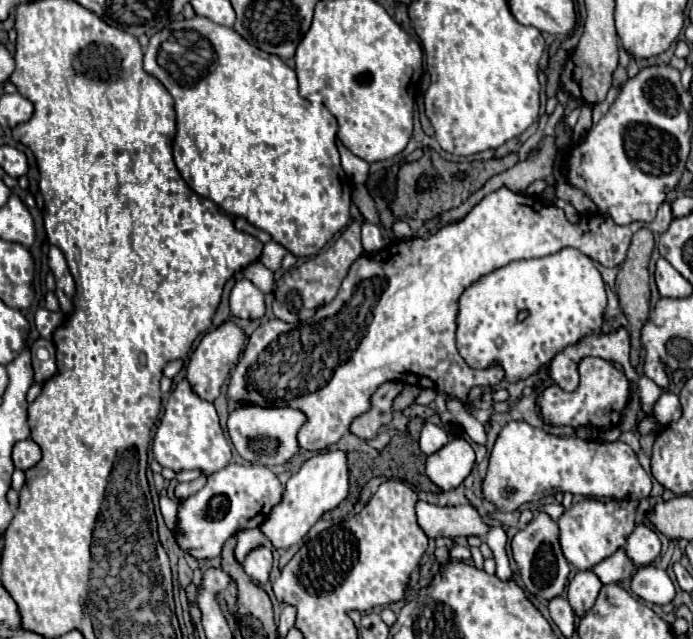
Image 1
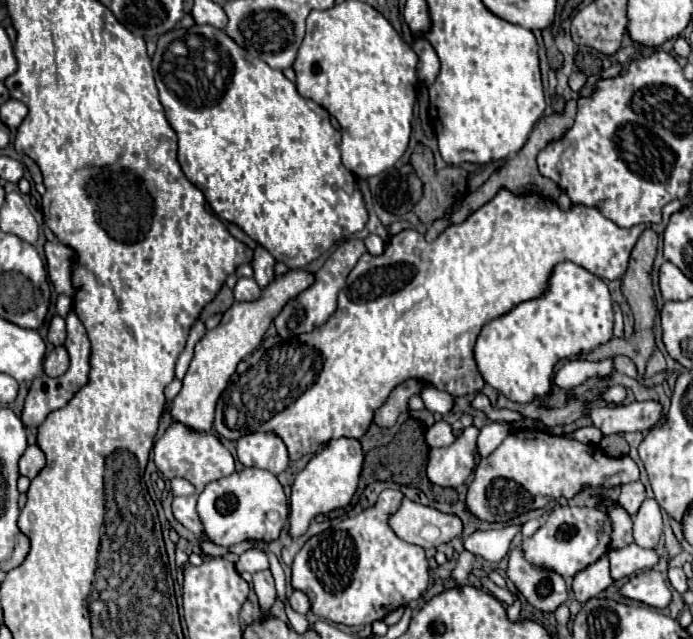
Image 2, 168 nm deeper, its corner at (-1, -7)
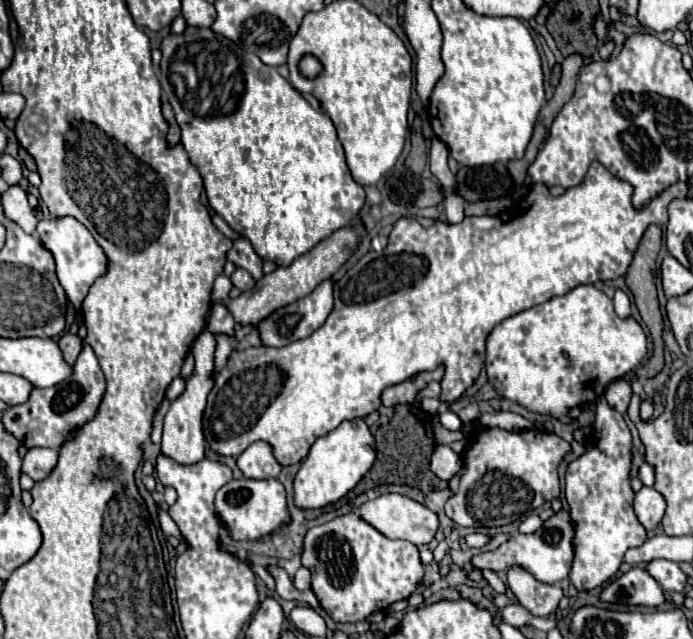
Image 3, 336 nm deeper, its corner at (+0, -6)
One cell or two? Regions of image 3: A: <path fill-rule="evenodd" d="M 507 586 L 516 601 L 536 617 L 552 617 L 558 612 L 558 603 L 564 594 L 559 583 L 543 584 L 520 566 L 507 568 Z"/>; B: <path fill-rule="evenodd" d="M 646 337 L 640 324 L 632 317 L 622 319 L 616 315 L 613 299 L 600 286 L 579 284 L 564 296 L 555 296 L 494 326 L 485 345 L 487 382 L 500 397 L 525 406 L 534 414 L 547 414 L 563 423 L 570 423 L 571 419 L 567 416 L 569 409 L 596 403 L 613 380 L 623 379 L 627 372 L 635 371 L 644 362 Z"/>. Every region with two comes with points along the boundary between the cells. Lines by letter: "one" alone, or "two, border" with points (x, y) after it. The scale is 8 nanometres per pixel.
A: one
B: one

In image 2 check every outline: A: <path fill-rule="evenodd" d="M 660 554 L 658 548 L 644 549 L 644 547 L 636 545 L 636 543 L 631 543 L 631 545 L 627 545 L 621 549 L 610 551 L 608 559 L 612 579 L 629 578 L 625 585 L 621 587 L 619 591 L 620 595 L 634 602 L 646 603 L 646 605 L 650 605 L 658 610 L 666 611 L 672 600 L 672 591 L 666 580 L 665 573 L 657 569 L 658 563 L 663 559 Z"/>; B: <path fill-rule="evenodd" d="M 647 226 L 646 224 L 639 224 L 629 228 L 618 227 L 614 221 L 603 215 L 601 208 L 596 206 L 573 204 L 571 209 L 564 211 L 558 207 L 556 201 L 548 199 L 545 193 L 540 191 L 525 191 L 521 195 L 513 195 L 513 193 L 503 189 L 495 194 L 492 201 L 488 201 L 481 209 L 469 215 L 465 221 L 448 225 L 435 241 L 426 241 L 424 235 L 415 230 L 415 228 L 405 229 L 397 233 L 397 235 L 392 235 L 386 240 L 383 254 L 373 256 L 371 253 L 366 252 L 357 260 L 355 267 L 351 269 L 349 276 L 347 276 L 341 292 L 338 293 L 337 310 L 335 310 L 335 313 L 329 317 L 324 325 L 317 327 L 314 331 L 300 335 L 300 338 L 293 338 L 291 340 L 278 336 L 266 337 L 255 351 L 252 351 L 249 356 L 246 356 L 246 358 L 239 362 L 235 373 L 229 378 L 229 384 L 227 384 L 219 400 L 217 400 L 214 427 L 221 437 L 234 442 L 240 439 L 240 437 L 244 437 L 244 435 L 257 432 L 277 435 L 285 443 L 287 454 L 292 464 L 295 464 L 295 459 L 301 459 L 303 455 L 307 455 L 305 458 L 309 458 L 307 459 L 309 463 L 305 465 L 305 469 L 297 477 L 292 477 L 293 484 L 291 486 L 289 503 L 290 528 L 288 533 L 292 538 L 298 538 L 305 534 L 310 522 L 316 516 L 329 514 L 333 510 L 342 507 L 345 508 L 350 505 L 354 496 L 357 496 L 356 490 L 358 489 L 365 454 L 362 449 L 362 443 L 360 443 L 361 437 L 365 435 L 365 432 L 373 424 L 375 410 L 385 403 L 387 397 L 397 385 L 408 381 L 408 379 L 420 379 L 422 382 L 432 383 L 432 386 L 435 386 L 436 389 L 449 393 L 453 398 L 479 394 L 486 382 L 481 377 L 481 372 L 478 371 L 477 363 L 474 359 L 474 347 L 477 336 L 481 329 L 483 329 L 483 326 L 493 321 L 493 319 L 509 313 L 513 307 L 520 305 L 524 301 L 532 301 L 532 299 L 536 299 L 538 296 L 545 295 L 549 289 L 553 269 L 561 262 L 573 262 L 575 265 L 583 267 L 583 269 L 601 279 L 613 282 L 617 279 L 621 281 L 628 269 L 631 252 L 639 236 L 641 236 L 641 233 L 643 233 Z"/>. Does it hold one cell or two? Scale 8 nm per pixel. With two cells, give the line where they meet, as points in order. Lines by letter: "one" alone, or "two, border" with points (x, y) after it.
A: two, border (656, 567), (636, 571), (627, 577)
B: two, border (360, 439), (348, 436), (331, 438), (319, 451), (308, 457)

